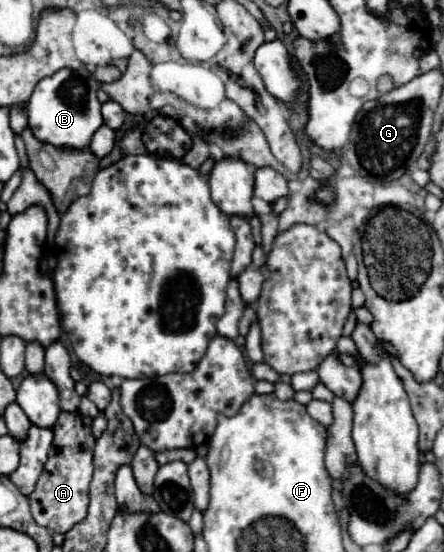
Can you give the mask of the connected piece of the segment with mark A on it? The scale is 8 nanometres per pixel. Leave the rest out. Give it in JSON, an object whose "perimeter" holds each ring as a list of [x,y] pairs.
{"perimeter":[[[62,411],[54,425],[54,443],[48,453],[46,467],[36,483],[36,489],[28,497],[32,517],[38,525],[50,527],[58,533],[66,533],[74,523],[82,521],[88,513],[88,485],[92,479],[92,419],[80,411]]]}

